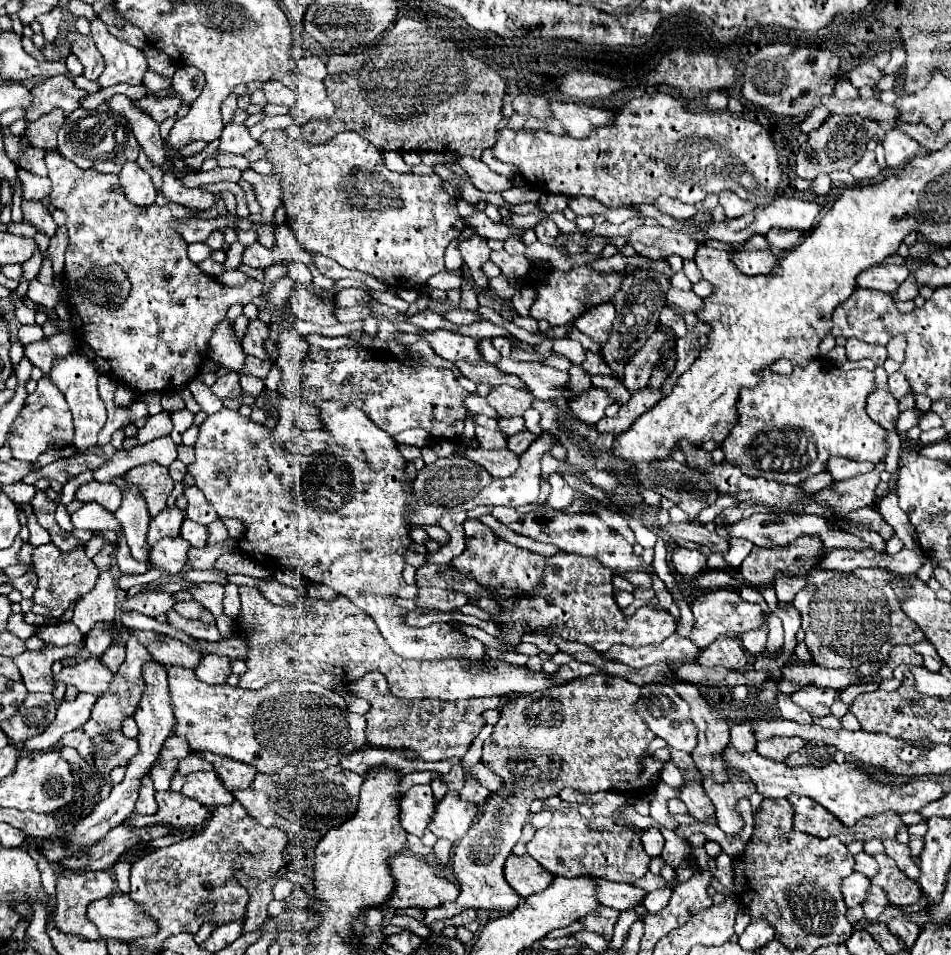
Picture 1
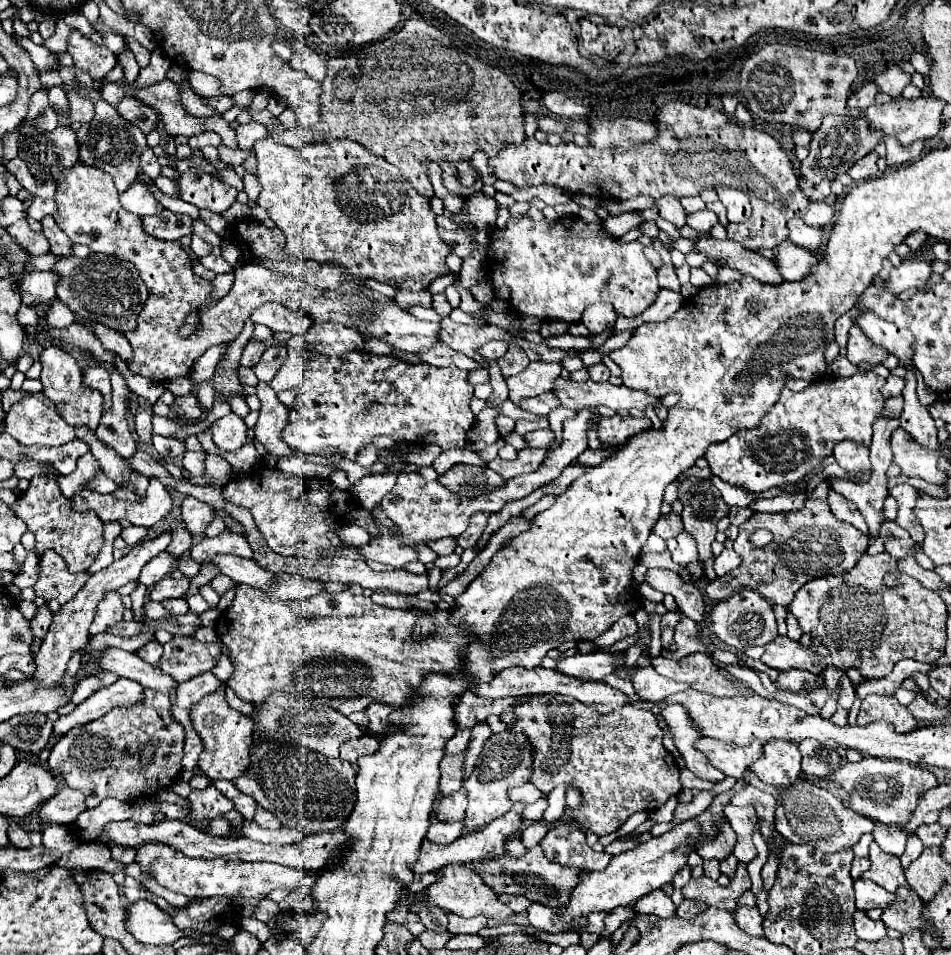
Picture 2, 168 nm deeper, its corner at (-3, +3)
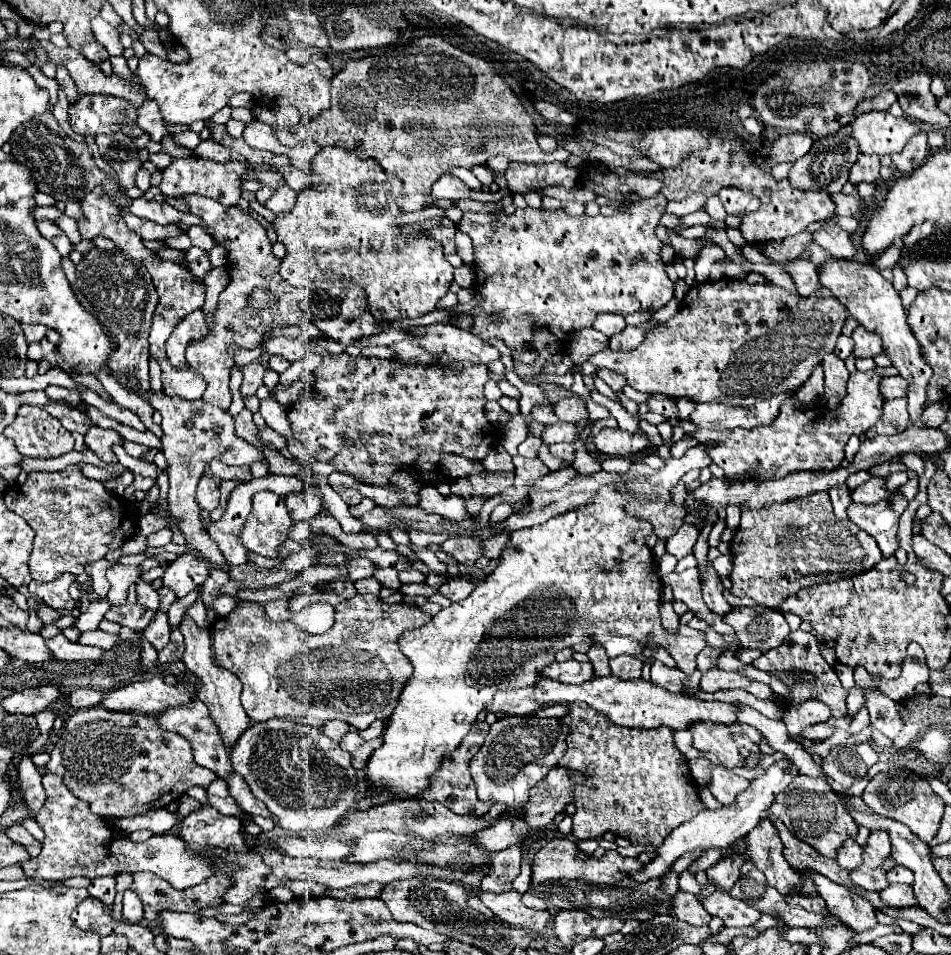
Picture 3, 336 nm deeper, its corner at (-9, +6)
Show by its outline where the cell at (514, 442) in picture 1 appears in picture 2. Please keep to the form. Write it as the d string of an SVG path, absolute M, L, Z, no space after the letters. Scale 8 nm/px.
M547 428L547 430L535 430L535 432L529 432L529 434L525 436L525 440L527 440L527 444L529 444L531 448L541 448L541 446L553 444L555 434L553 434L551 428Z

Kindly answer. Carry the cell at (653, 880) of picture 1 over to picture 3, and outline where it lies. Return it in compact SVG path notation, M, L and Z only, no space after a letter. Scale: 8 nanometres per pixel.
M751 871L747 875L741 875L741 879L735 883L735 887L731 887L727 891L731 897L743 899L747 901L751 907L755 907L759 913L767 913L771 917L779 917L783 919L783 923L791 925L791 927L817 927L817 925L827 925L827 909L825 909L825 901L819 897L803 897L803 895L791 895L785 897L779 891L775 891L771 885L765 883L763 873L759 871Z

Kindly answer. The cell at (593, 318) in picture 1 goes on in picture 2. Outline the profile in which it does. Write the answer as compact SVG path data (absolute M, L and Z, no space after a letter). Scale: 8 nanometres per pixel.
M603 302L591 304L591 306L583 312L583 324L587 326L587 330L589 330L591 334L601 334L601 332L613 328L615 320L617 320L615 310L613 310L609 304L603 304Z

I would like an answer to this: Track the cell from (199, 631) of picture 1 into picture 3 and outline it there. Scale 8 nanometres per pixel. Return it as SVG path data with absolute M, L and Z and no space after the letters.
M127 603L127 605L121 605L121 607L109 609L105 613L105 619L117 621L123 627L129 627L129 629L141 629L143 631L155 619L155 611L147 609L145 605L139 605L139 603L133 603L133 605Z

